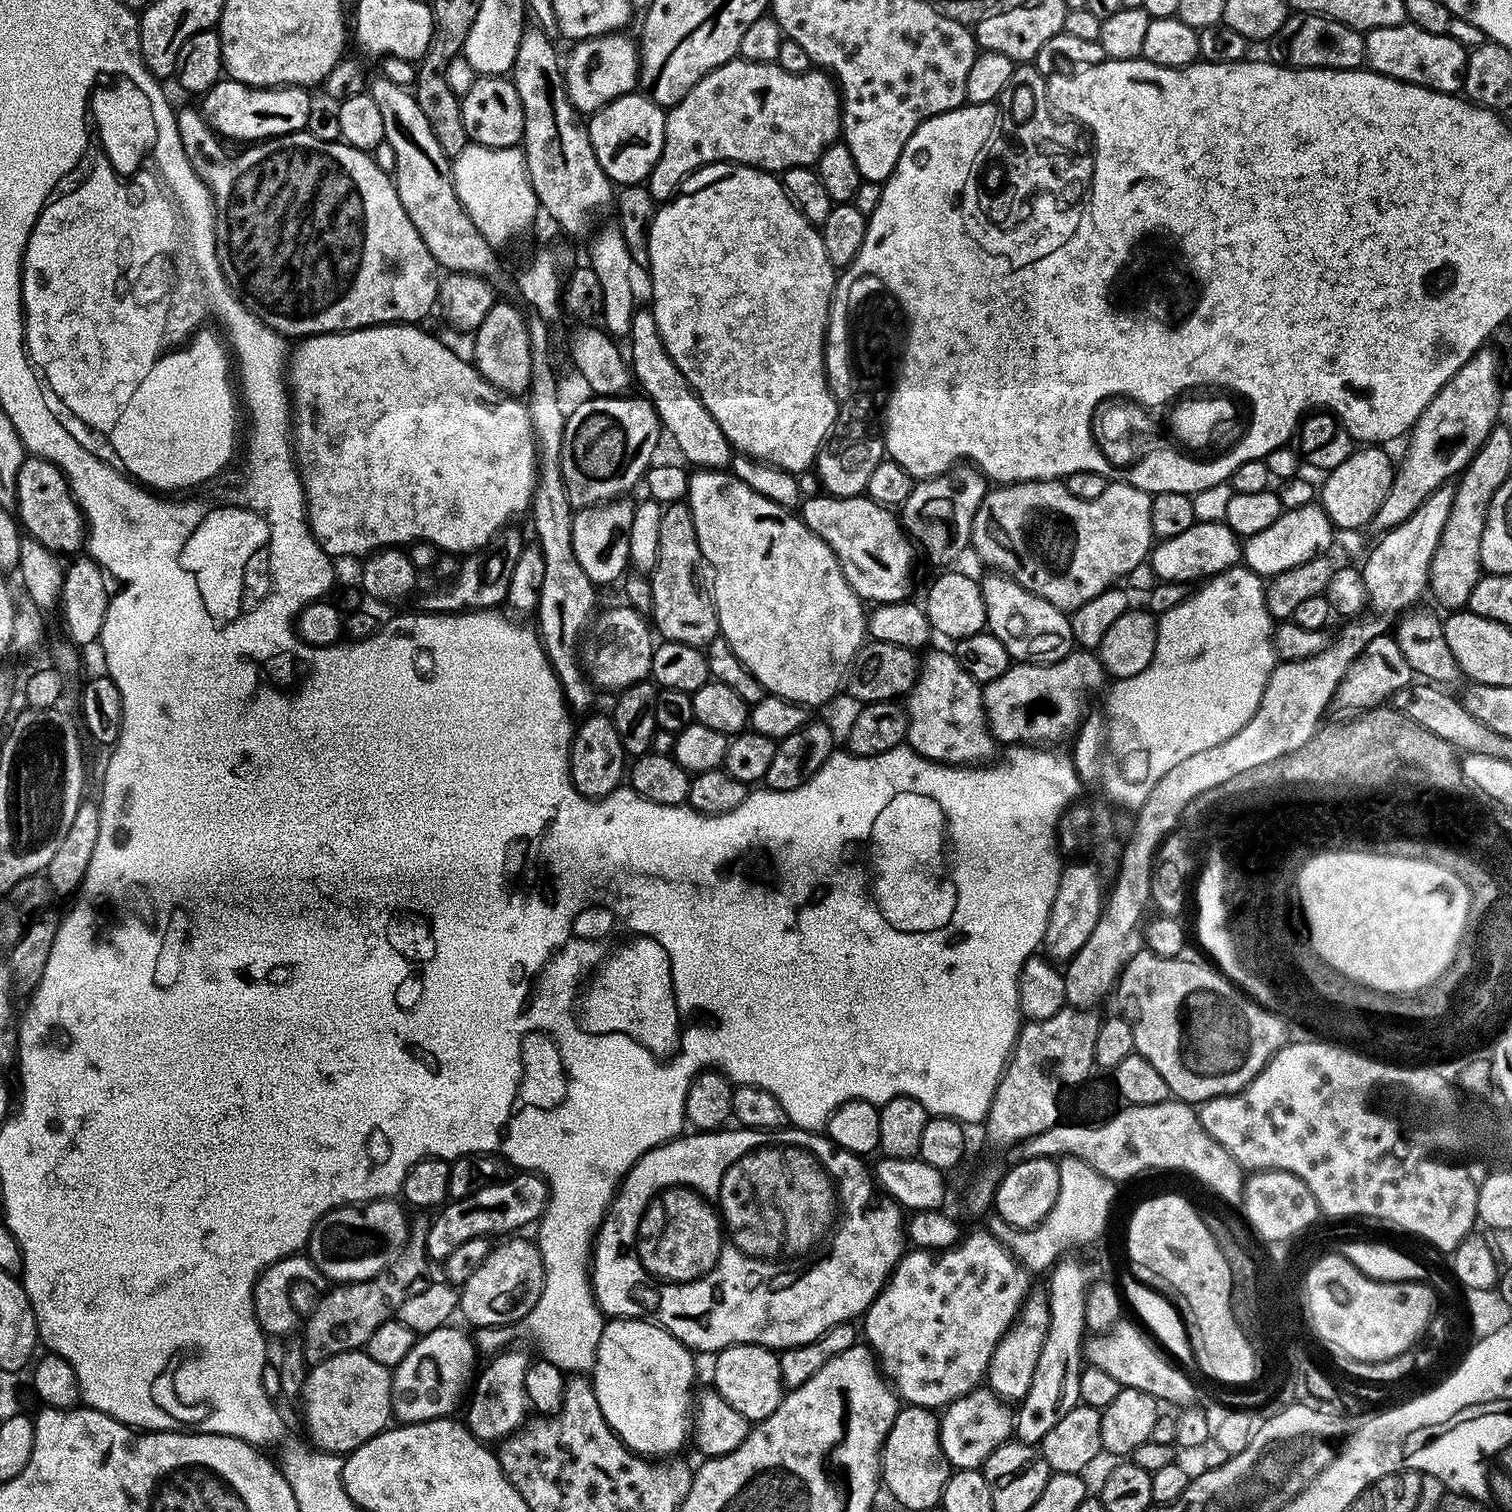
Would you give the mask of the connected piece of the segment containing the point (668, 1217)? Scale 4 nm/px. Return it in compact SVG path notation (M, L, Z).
M794 1130L770 1132L770 1138L768 1132L728 1131L688 1134L671 1144L663 1144L647 1152L624 1177L604 1224L596 1233L590 1265L592 1290L605 1317L655 1317L660 1327L696 1354L719 1354L730 1347L746 1344L769 1350L801 1348L820 1340L838 1326L859 1321L906 1255L906 1216L895 1200L889 1200L880 1191L861 1157L842 1150L827 1135L812 1130L802 1130L802 1142L818 1142L826 1166L840 1178L848 1208L846 1216L830 1216L818 1244L814 1244L810 1252L796 1252L788 1268L782 1266L782 1254L774 1256L774 1260L770 1258L768 1266L762 1266L740 1258L732 1250L724 1254L718 1246L718 1268L702 1272L710 1278L686 1288L670 1286L672 1290L664 1290L655 1305L648 1302L648 1292L640 1286L640 1266L630 1250L632 1240L638 1248L644 1204L650 1200L652 1208L658 1206L660 1212L650 1212L652 1222L664 1222L674 1232L674 1226L682 1226L682 1196L676 1194L674 1184L706 1186L714 1188L714 1194L722 1194L726 1166L736 1162L752 1144L774 1138L794 1138Z

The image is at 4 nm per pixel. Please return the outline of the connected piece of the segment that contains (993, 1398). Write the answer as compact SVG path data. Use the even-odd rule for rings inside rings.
M977 1390L943 1409L940 1416L940 1441L953 1469L959 1471L983 1469L990 1454L994 1454L994 1450L998 1450L1013 1439L1014 1412L1008 1408L1012 1409L993 1391Z

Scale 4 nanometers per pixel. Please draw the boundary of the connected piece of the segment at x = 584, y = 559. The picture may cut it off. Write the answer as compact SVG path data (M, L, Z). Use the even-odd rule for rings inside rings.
M621 498L613 503L598 508L586 508L575 513L572 521L574 534L574 554L592 579L593 584L603 586L623 581L629 571L632 559L630 558L630 526L634 526L636 504Z

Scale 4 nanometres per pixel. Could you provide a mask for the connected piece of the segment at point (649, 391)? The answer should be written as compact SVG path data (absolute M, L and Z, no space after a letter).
M637 311L632 320L632 332L628 337L632 343L630 364L635 381L642 386L645 397L652 401L658 410L661 427L670 434L681 454L686 458L685 463L691 467L705 471L725 471L732 465L734 449L723 434L721 427L714 421L713 415L696 396L674 360L670 358L661 335L658 334L657 320L651 311Z

